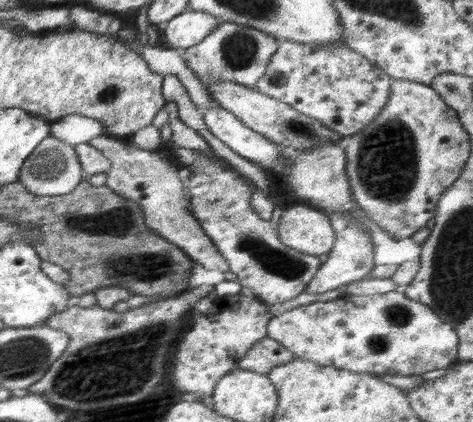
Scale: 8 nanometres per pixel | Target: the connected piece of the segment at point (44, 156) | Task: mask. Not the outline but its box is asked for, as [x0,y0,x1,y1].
[18,135,83,195]

